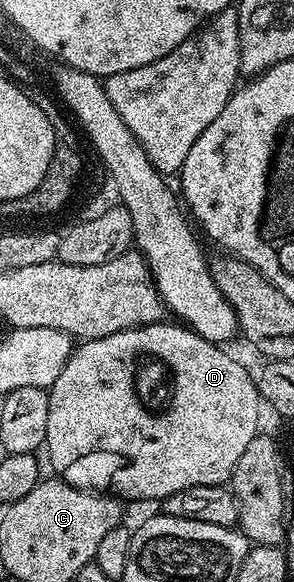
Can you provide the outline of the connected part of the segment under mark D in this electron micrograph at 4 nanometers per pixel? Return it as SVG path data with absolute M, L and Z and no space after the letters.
M157 323L155 325L143 325L142 327L134 327L126 331L118 331L114 335L106 335L102 339L94 339L93 341L86 341L77 344L73 348L70 359L66 363L66 367L62 367L62 371L58 375L58 379L54 379L52 388L48 390L48 398L50 399L50 419L46 419L46 450L48 449L48 461L52 464L52 469L59 480L65 481L73 485L75 489L87 489L89 491L107 491L109 494L115 495L117 498L125 499L129 497L132 501L156 501L156 503L163 502L165 497L174 495L178 491L182 491L186 487L202 487L203 485L224 485L231 482L232 472L238 463L238 459L242 459L242 451L246 451L246 447L250 443L250 439L258 436L256 429L260 425L260 405L262 409L262 398L257 382L248 374L248 369L240 361L235 361L230 354L227 353L227 348L221 347L217 342L207 341L199 337L193 329L185 327L180 323L172 323L176 325L168 325L169 323Z

